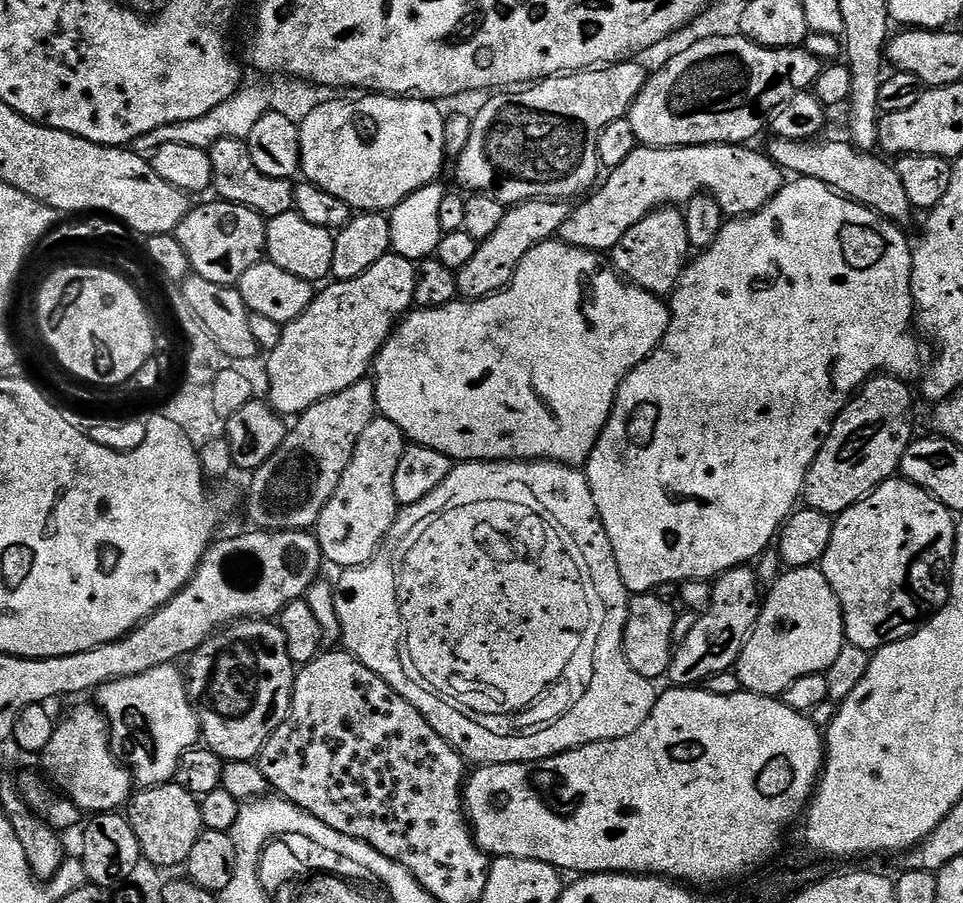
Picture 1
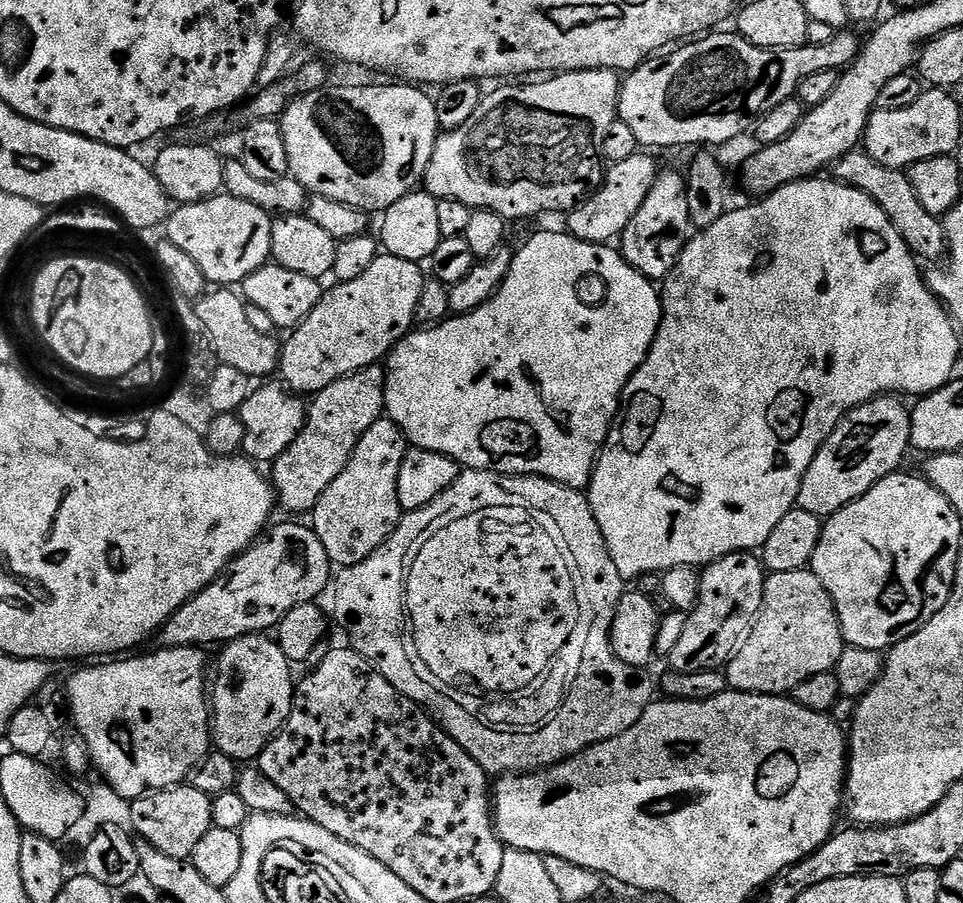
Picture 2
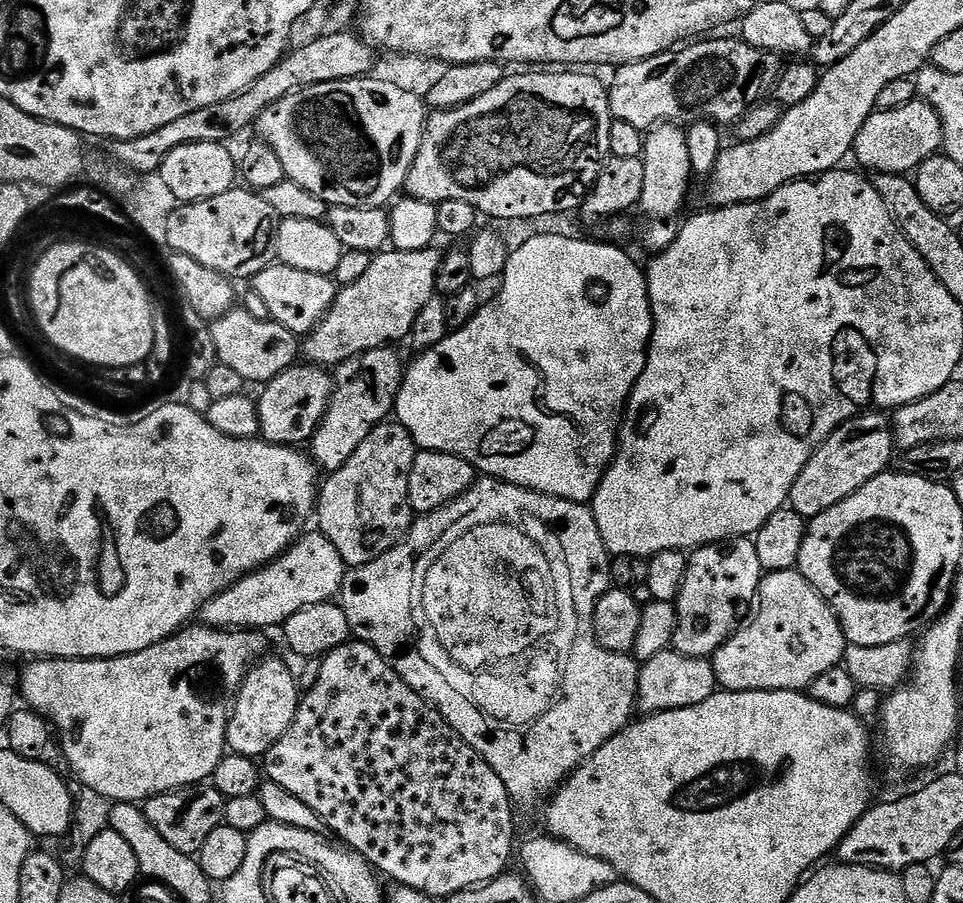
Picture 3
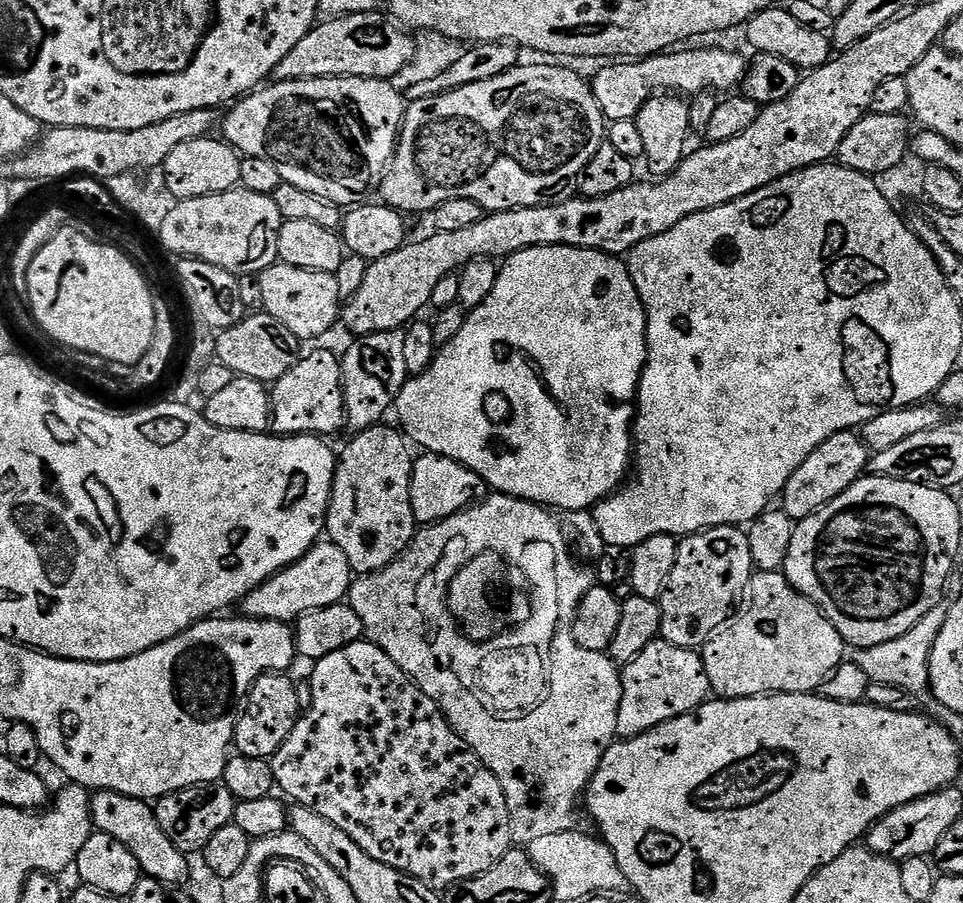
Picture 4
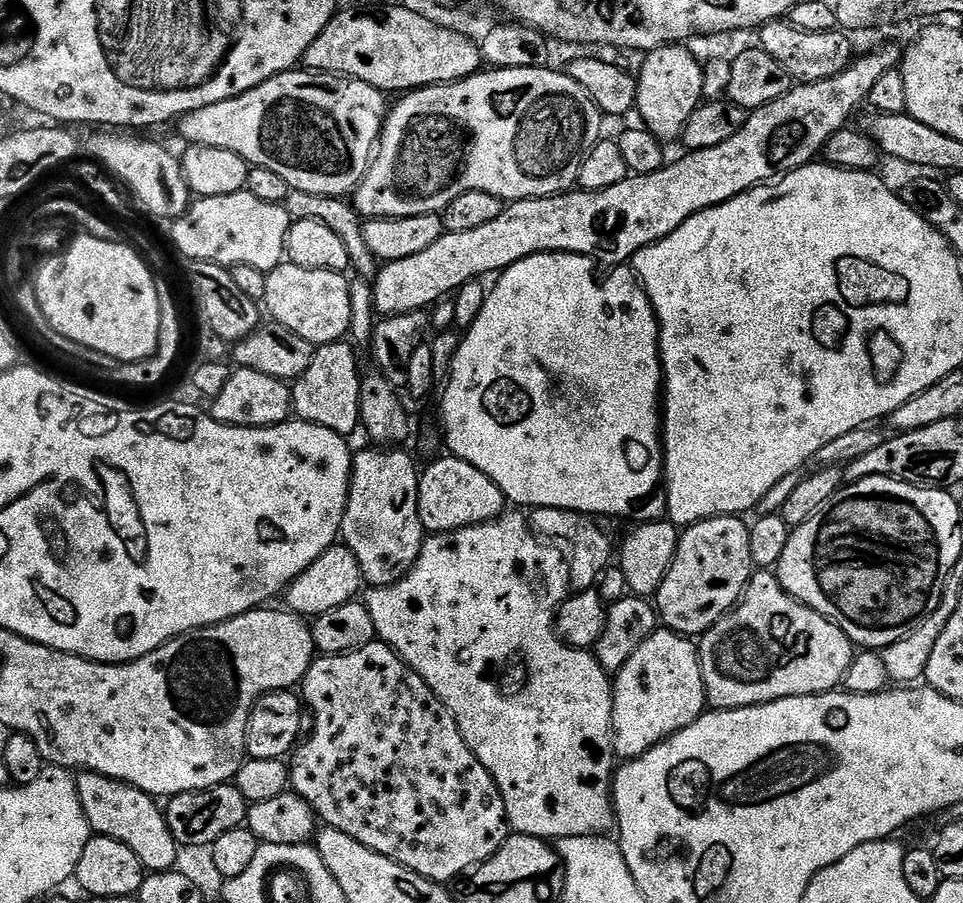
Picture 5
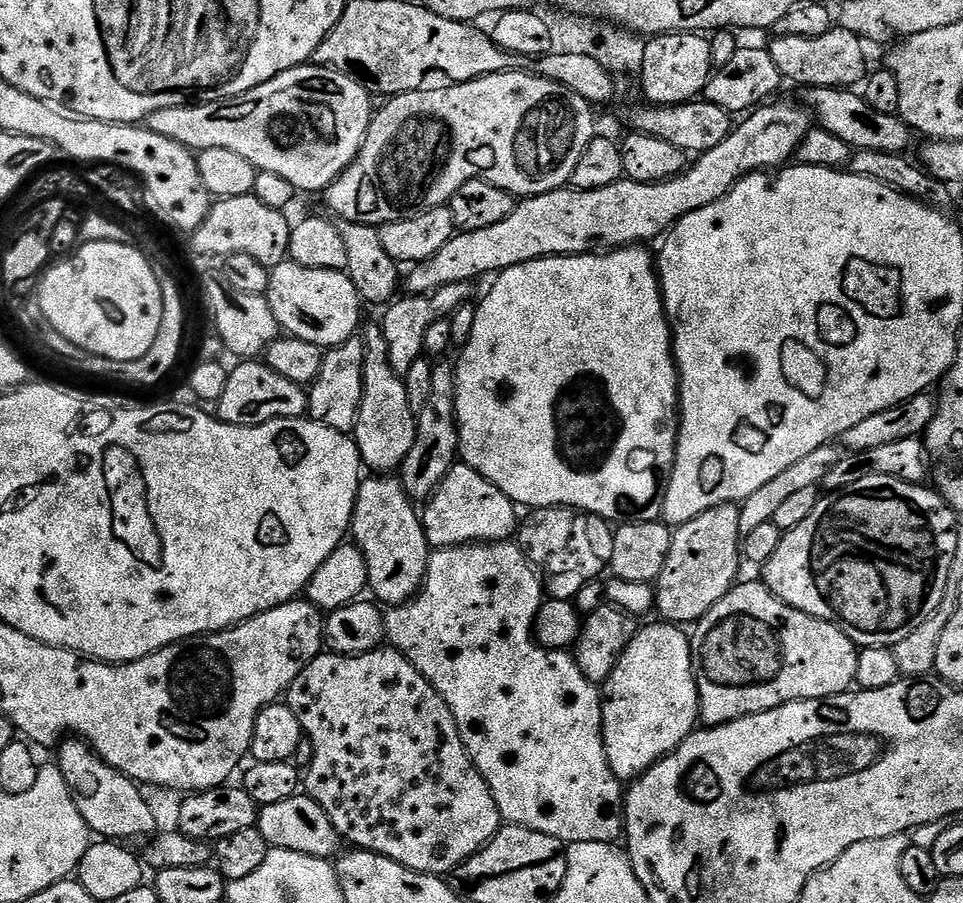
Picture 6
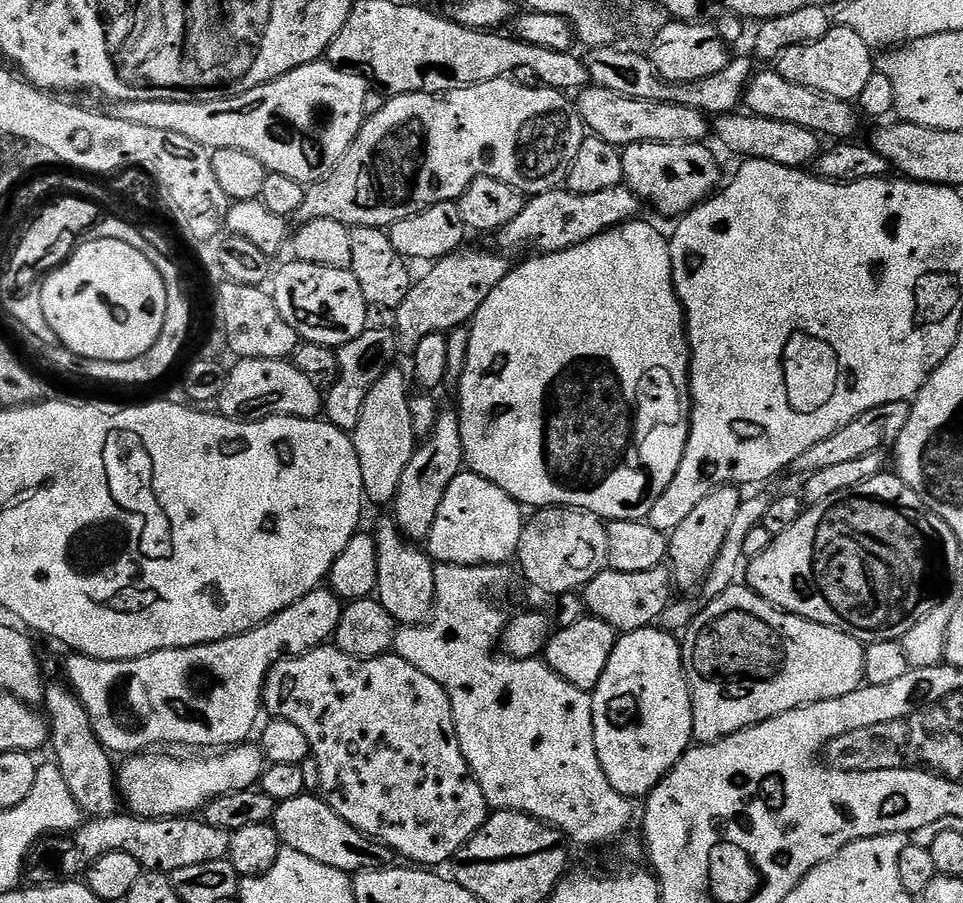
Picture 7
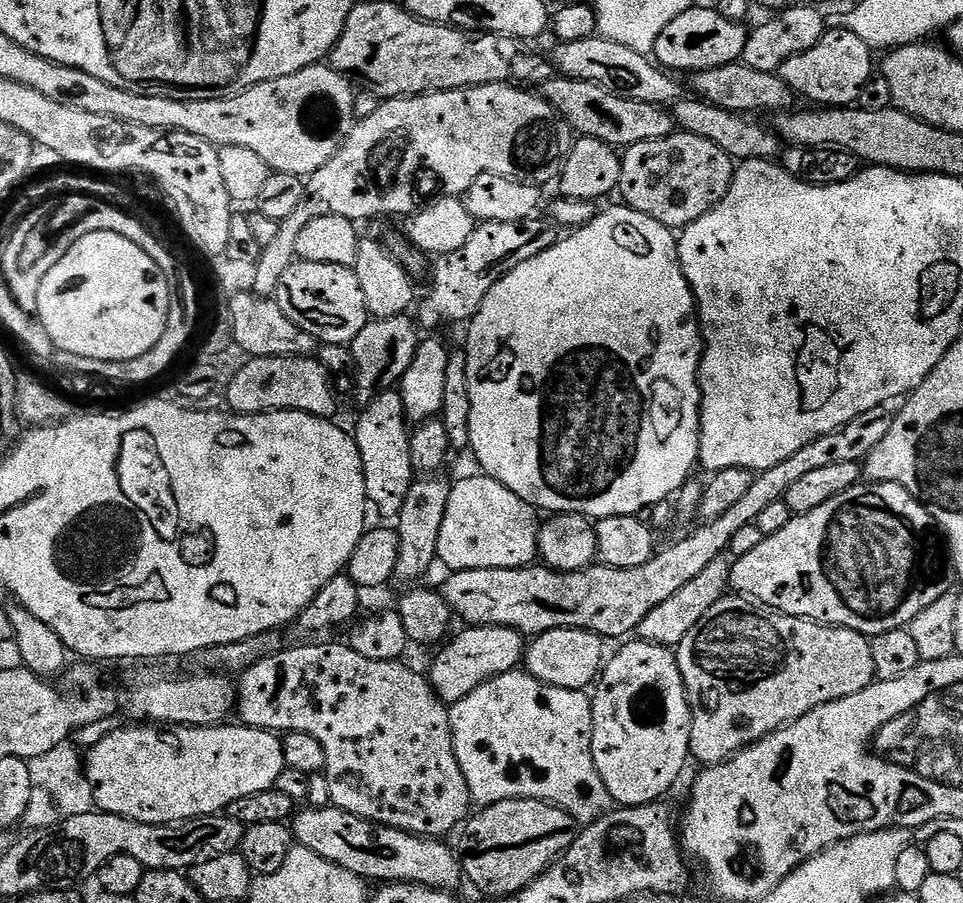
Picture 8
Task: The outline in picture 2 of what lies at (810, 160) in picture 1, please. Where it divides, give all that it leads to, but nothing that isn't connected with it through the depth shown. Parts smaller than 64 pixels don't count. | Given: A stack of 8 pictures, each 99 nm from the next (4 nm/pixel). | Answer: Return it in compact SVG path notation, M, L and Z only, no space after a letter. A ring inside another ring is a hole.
M853 150L831 165L830 172L840 183L849 184L851 188L861 188L867 196L874 198L874 202L882 206L886 218L890 218L894 230L902 234L906 246L921 261L939 261L945 255L946 241L941 217L930 214L930 210L926 210L926 206L918 202L918 194L914 194L914 186L910 186L907 171L882 166L882 162L874 162L868 152Z

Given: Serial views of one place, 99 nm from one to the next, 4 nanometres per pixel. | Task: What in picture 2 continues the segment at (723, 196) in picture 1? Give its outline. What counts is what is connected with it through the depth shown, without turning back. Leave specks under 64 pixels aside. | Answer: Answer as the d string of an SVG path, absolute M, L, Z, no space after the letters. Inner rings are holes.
M637 150L630 158L611 165L605 171L604 183L600 189L592 193L583 204L579 204L567 213L567 231L582 242L591 244L608 244L615 241L630 226L630 218L638 214L638 206L646 202L646 194L650 194L650 186L654 186L658 175L655 155L644 150Z

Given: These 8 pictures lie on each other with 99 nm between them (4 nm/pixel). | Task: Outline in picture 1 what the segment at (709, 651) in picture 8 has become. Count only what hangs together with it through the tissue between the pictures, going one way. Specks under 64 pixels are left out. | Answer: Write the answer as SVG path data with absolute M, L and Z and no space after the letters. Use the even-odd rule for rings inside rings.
M816 566L789 568L767 589L760 616L736 659L734 671L743 691L780 698L790 682L798 682L806 674L827 672L845 643L842 606L838 594L826 582L826 574Z

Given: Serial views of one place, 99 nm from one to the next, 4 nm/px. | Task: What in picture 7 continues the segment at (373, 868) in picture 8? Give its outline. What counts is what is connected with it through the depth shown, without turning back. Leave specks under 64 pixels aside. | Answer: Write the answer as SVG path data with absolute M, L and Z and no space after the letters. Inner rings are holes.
M316 794L279 801L270 823L284 848L298 850L298 854L306 854L306 858L322 862L322 866L334 866L334 870L355 874L370 868L387 868L394 860L392 849L363 836L350 826L350 822L342 822L342 818L338 818L338 814L334 814L334 810L330 810L330 806Z

